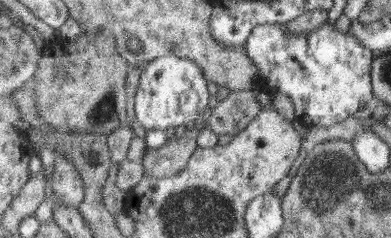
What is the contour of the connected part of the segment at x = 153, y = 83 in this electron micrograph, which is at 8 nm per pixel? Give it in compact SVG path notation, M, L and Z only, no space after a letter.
M175 55L153 59L141 72L134 95L135 120L147 132L148 129L163 131L170 127L180 127L204 118L210 103L208 80L201 65L192 59Z

